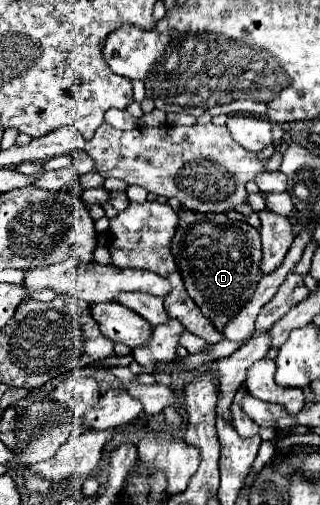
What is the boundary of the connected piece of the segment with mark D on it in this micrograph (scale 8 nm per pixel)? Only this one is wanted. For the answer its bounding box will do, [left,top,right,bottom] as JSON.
[171,207,263,331]

